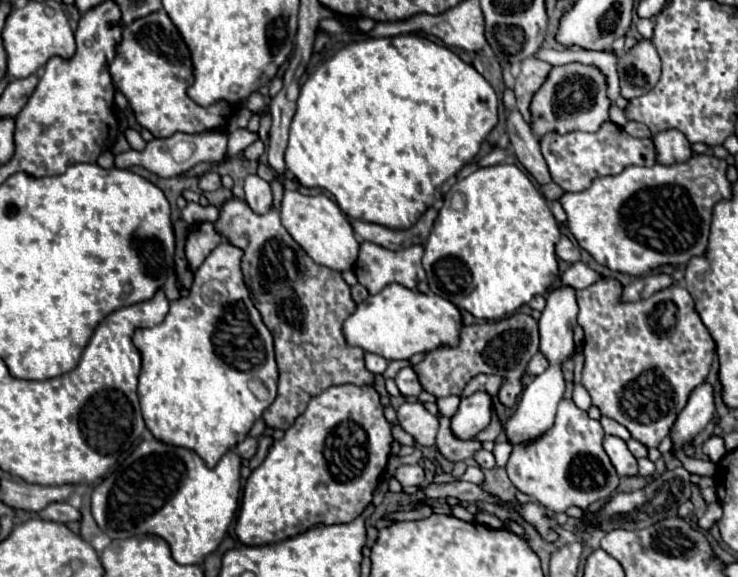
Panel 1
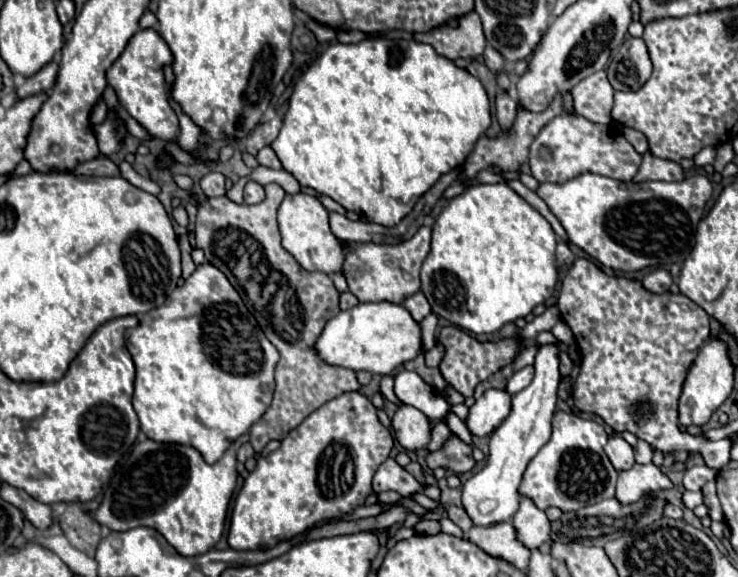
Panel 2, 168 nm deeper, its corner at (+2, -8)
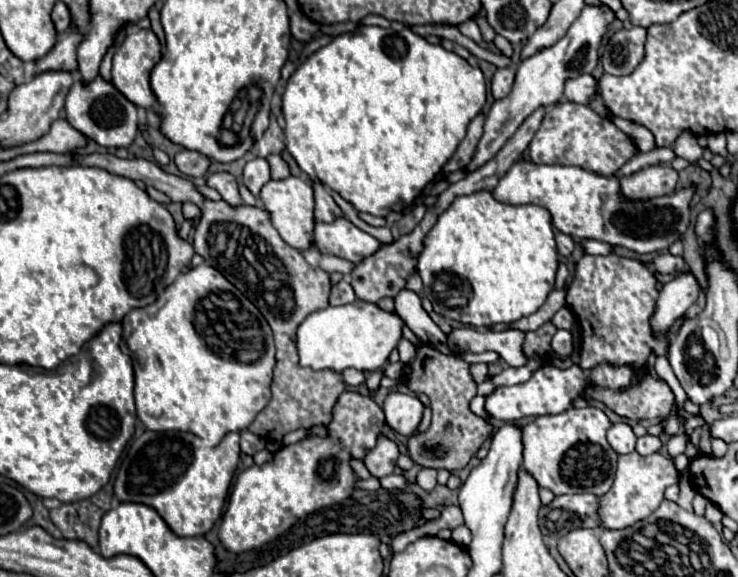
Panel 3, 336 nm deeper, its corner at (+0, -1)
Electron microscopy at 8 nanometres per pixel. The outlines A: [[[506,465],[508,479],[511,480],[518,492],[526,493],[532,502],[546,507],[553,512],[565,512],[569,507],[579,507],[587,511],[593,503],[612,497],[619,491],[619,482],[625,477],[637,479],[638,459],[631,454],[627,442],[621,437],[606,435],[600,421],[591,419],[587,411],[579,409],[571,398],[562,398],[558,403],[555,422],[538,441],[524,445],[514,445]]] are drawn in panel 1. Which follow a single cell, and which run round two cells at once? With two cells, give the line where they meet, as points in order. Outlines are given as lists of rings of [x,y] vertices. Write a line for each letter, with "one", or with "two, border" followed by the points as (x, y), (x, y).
A: two, border (606, 435), (602, 440), (602, 446), (616, 472), (622, 479)

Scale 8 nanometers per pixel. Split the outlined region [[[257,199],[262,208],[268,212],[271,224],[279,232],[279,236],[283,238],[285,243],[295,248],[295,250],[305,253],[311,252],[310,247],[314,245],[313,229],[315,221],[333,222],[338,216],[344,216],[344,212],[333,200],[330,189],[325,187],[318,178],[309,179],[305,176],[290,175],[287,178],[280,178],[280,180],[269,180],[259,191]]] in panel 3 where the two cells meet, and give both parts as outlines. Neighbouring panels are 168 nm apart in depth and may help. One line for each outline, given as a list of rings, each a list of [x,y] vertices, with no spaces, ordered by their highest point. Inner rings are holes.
[[[296,175],[287,176],[287,178],[280,178],[280,180],[269,180],[259,191],[257,197],[259,204],[262,205],[262,208],[268,212],[271,224],[279,236],[283,238],[288,246],[295,248],[305,253],[311,252],[311,246],[314,245],[313,229],[315,227],[315,217],[314,217],[314,197],[313,197],[313,188],[310,184],[309,178],[302,176],[297,177]]]
[[[318,178],[309,181],[313,188],[315,220],[333,222],[338,216],[344,216],[344,212],[333,200],[330,189],[325,187]]]

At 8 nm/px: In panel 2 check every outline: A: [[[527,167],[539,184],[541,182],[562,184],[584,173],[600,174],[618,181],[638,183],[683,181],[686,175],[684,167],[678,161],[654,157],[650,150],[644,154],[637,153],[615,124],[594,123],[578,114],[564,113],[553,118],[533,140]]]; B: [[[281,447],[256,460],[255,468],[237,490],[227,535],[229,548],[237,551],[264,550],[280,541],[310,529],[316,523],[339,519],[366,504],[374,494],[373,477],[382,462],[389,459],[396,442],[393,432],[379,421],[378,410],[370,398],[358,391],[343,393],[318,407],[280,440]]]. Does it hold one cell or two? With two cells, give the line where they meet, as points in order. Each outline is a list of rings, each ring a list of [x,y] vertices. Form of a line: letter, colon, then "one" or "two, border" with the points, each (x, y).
A: two, border (642, 154), (638, 170), (633, 177), (634, 180)
B: one

